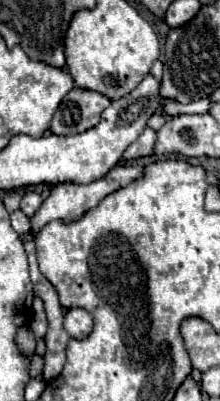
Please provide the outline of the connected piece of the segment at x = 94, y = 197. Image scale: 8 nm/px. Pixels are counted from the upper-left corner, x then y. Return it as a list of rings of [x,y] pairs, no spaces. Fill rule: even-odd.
[[[136,164],[136,166],[116,166],[116,168],[112,168],[106,176],[102,176],[102,178],[90,182],[90,184],[72,184],[72,182],[68,182],[68,184],[58,184],[58,186],[54,186],[54,188],[52,188],[52,194],[42,202],[42,206],[38,208],[38,212],[30,218],[34,234],[40,232],[48,222],[52,222],[52,220],[56,220],[56,218],[76,220],[76,218],[82,216],[86,210],[94,208],[104,196],[108,196],[110,192],[114,192],[114,190],[118,190],[118,188],[128,186],[130,182],[134,182],[134,180],[138,180],[138,178],[142,178],[142,176],[144,176],[144,166],[142,166],[142,164]]]

